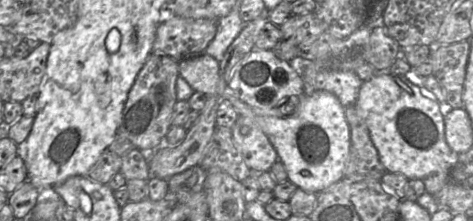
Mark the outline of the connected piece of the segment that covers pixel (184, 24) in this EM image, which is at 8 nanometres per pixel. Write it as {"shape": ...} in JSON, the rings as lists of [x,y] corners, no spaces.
{"shape":[[[173,17],[162,22],[156,31],[153,54],[167,55],[177,62],[204,51],[214,39],[219,19]]]}

